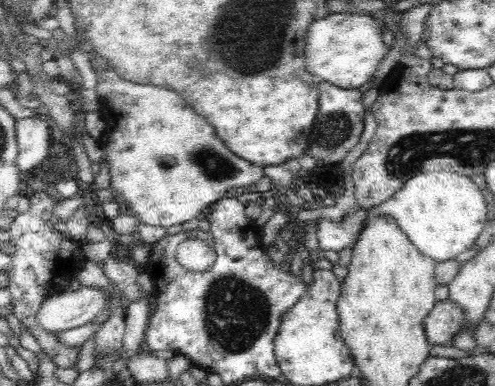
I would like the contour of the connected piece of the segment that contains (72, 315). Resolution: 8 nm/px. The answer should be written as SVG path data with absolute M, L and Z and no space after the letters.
M81 284L75 291L56 292L44 299L39 308L37 319L44 331L58 333L91 323L105 308L107 308L106 291Z

